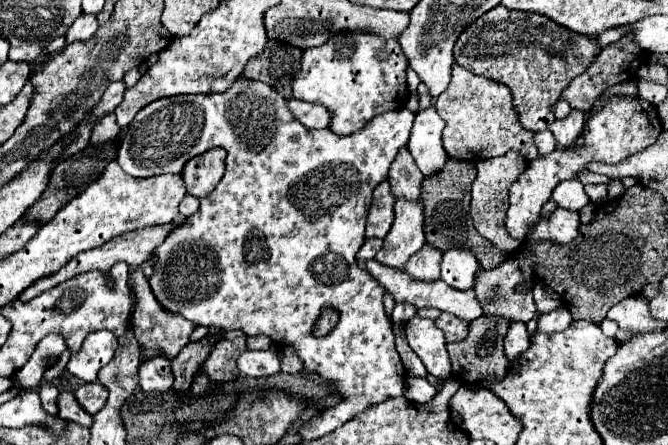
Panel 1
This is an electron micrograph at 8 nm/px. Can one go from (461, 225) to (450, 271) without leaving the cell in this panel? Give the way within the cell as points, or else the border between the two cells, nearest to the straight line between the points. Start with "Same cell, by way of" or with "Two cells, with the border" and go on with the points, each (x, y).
Two cells, with the border (442, 252), (445, 252), (447, 249), (450, 248), (471, 249), (471, 251), (474, 252), (481, 269)

